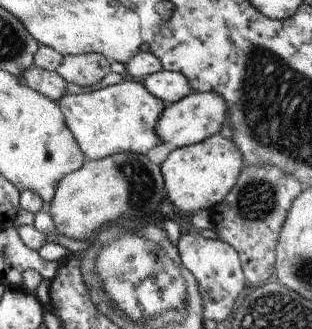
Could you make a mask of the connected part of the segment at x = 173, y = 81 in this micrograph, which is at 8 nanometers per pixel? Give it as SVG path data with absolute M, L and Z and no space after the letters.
M168 70L147 75L142 82L154 97L164 101L164 106L176 103L194 92L188 83L188 77L184 77L182 73Z

